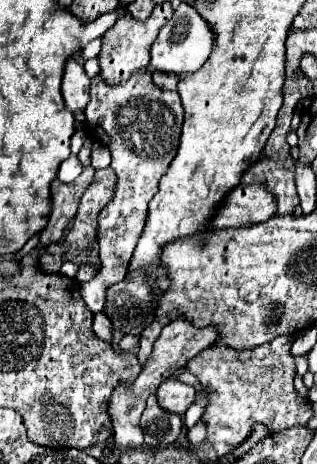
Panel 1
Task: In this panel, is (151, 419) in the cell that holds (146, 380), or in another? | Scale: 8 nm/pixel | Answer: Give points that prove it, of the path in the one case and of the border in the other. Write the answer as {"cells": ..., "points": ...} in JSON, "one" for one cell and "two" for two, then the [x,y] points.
{"cells":"two","points":[[144,448],[145,442],[140,424],[141,417],[144,413],[147,404],[147,399],[153,393],[157,393]]}

